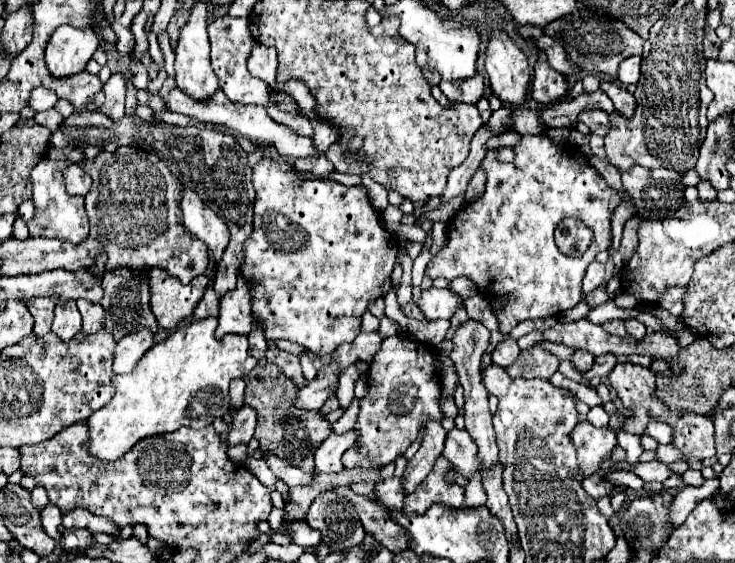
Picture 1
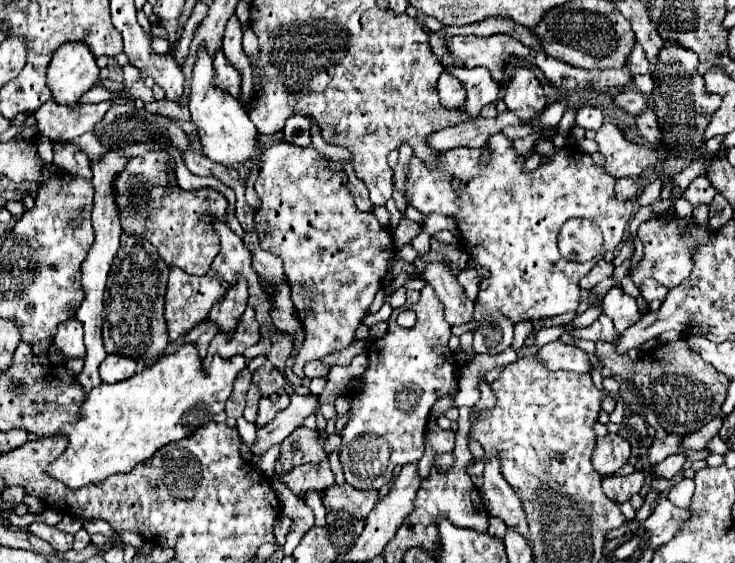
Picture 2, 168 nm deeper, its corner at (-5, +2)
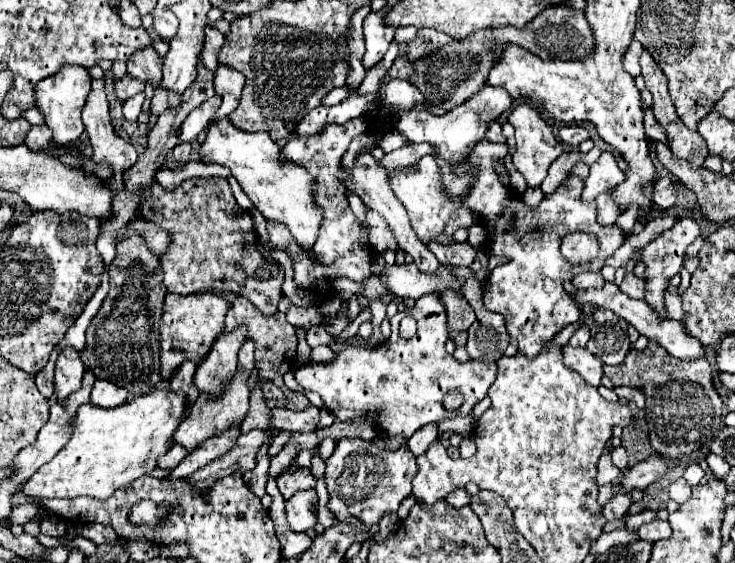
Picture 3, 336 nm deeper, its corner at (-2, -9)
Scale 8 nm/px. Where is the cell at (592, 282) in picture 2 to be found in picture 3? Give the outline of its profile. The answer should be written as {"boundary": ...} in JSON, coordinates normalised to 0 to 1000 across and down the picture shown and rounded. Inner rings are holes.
{"boundary":[[[797,481],[797,485],[786,485],[781,496],[778,496],[781,510],[784,513],[803,513],[803,510],[819,510],[822,506],[822,492],[814,485],[805,485],[805,481]]]}

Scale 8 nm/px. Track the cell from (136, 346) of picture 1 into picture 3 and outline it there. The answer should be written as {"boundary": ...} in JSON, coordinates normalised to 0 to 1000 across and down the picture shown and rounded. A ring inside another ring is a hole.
{"boundary":[[[131,677],[128,680],[122,716],[128,716],[131,723],[150,726],[150,723],[163,723],[171,712],[174,712],[174,694],[171,691],[158,687],[150,677]]]}

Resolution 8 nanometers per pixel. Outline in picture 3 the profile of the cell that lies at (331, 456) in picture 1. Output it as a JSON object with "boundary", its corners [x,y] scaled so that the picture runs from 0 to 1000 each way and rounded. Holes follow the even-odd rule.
{"boundary":[[[427,869],[422,872],[405,872],[397,886],[389,890],[389,922],[395,943],[419,943],[430,933],[430,915],[422,908],[424,897],[430,897],[433,879]]]}

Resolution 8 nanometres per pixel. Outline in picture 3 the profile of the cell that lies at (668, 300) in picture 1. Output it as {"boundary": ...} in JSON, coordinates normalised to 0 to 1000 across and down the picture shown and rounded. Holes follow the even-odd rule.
{"boundary":[[[860,481],[857,485],[852,485],[852,492],[849,492],[849,499],[844,503],[844,513],[854,524],[854,528],[863,528],[863,531],[876,531],[876,496],[873,492],[868,492],[868,488],[863,488]]]}

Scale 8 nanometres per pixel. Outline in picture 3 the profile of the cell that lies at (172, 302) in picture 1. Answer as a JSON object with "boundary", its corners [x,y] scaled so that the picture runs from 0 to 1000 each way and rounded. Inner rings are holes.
{"boundary":[[[229,520],[223,538],[223,556],[218,567],[218,648],[220,673],[231,673],[234,663],[250,645],[272,645],[291,613],[291,602],[305,588],[305,563],[313,549],[313,538],[291,520],[264,520],[264,524],[239,524]]]}

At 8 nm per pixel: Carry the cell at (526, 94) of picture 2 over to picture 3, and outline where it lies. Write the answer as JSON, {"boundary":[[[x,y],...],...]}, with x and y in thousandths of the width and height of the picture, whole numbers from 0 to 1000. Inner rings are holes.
{"boundary":[[[707,183],[699,190],[699,197],[691,208],[691,218],[702,229],[702,272],[697,279],[699,297],[713,311],[718,332],[735,332],[735,325],[746,311],[746,297],[754,282],[759,282],[767,272],[765,254],[756,250],[751,229],[740,218],[740,211],[716,183]]]}

